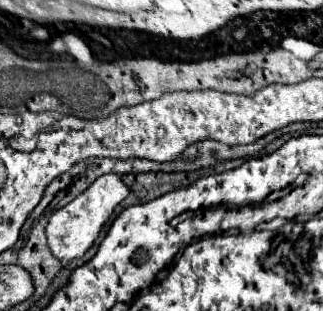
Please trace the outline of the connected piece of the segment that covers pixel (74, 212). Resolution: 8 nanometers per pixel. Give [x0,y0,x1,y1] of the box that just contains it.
[47,173,129,263]

